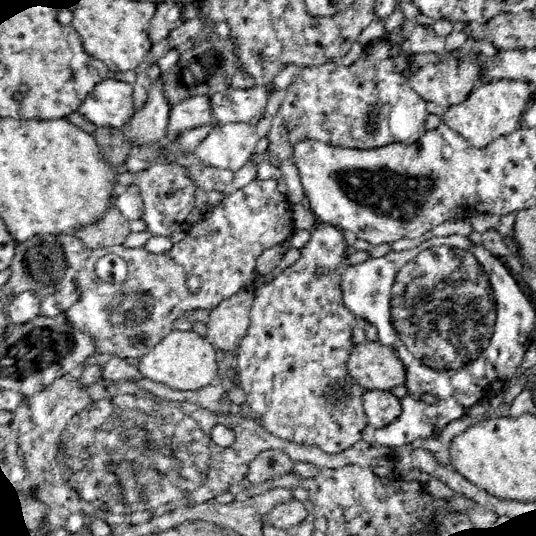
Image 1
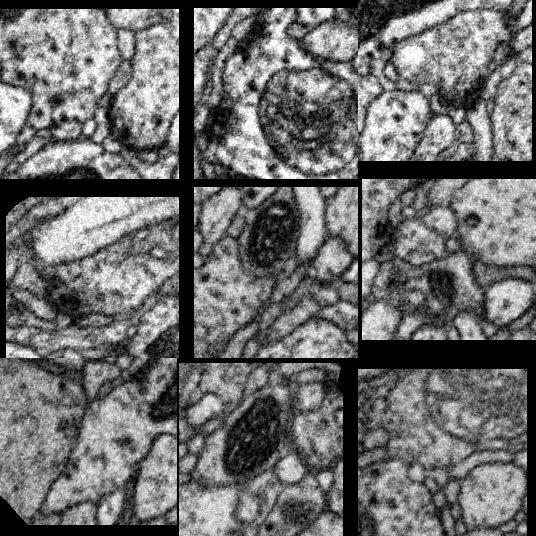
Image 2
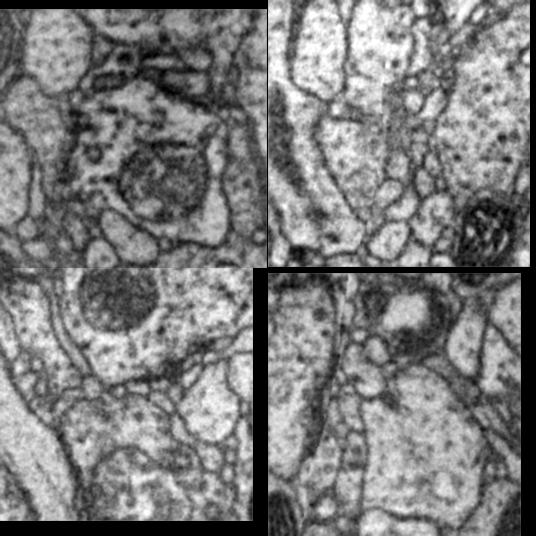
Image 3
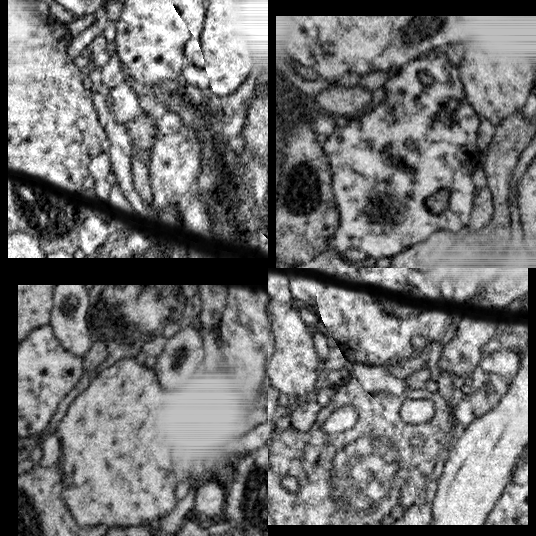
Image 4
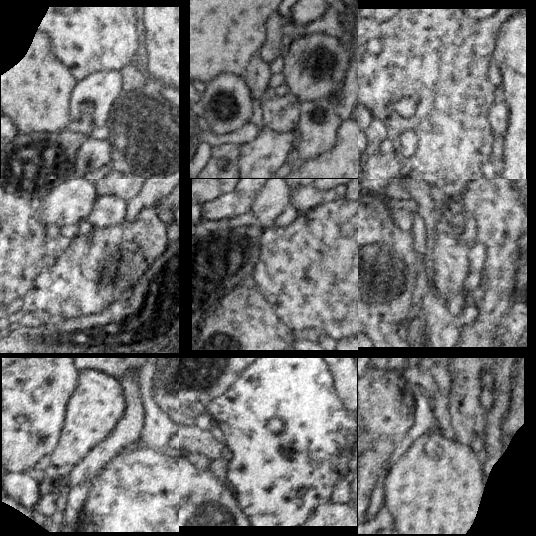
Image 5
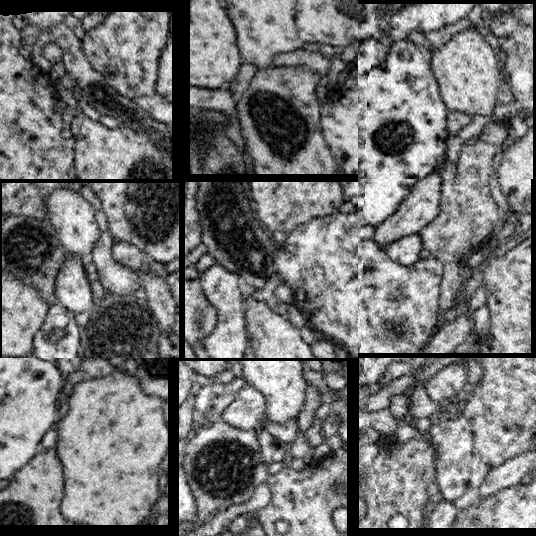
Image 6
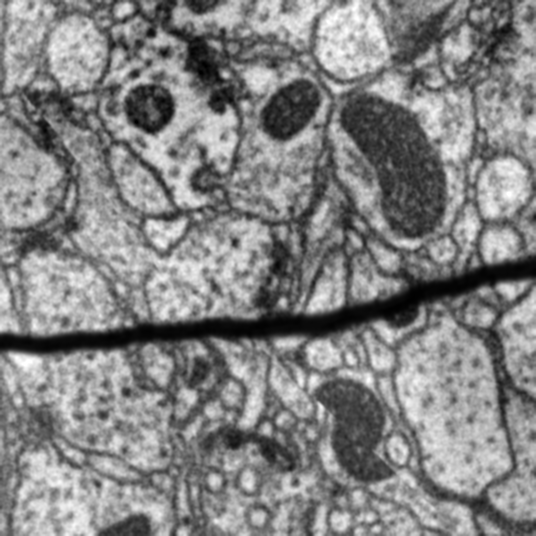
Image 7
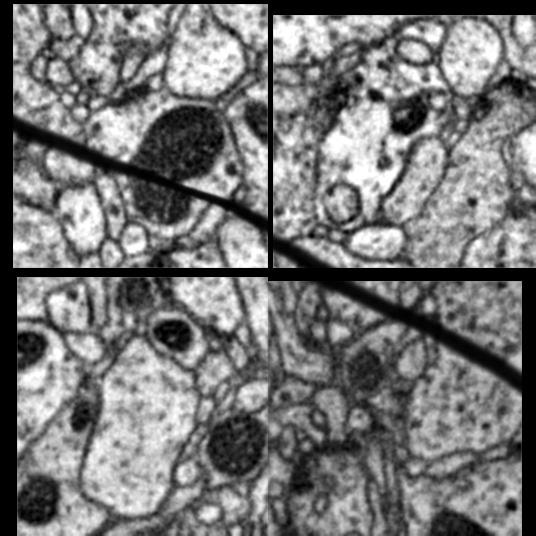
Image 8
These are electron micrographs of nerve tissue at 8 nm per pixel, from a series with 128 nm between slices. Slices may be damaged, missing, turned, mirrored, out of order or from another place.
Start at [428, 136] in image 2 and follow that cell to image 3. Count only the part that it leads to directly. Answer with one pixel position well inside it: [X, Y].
[422, 57]

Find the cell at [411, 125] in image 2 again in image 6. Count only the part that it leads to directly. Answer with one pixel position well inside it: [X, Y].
[124, 48]

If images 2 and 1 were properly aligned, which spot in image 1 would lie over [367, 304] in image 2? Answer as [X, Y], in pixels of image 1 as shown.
[241, 163]

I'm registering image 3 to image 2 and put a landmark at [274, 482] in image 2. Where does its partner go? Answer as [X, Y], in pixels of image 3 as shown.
[317, 498]

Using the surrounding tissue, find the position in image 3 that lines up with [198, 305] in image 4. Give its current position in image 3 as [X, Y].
[348, 319]

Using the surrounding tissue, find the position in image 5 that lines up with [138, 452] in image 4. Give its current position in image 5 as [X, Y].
[235, 5]

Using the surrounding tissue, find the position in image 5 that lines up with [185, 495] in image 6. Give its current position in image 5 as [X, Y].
[296, 22]

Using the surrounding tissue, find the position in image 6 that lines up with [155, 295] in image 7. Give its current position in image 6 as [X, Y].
[426, 282]

